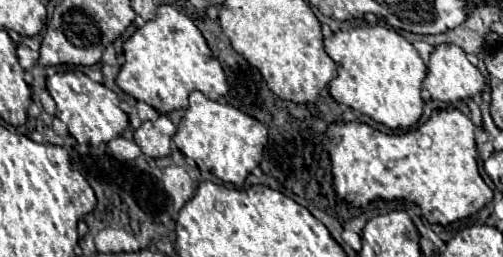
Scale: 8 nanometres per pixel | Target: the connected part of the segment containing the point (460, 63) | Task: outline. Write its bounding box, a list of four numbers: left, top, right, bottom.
[423,44,485,100]

